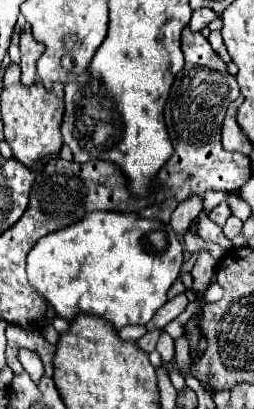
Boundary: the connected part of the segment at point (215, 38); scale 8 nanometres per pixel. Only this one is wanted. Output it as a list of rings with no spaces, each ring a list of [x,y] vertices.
[[[212,31],[210,37],[208,37],[208,41],[210,41],[212,49],[222,57],[222,61],[224,61],[224,63],[230,63],[230,55],[228,55],[224,43],[222,43],[222,35],[220,35],[220,31]]]

